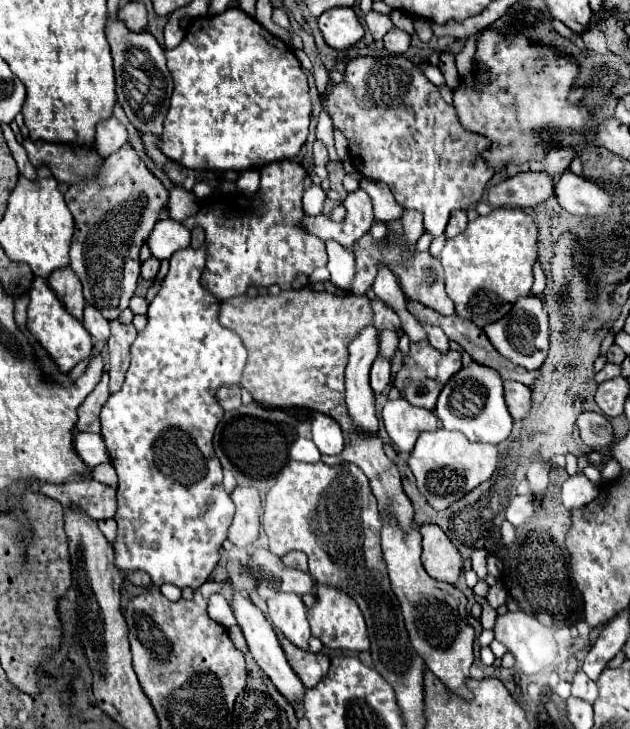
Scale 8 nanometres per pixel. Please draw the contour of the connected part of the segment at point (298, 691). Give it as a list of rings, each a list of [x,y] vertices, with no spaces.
[[[234,592],[232,594],[232,600],[230,600],[230,608],[234,612],[234,618],[238,622],[238,626],[242,628],[242,634],[246,638],[246,644],[256,660],[256,664],[266,672],[266,676],[274,682],[274,686],[280,690],[280,694],[292,702],[292,704],[298,704],[302,706],[302,700],[304,700],[304,684],[300,682],[300,678],[294,674],[294,670],[290,668],[280,644],[278,644],[278,638],[276,638],[276,632],[272,628],[272,624],[266,620],[266,616],[260,612],[258,606],[252,604],[252,600],[248,596],[244,596],[242,592]]]

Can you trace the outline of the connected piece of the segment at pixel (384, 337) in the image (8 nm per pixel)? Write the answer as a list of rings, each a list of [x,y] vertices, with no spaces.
[[[380,330],[380,354],[378,358],[394,358],[394,352],[398,348],[400,334],[394,330]]]

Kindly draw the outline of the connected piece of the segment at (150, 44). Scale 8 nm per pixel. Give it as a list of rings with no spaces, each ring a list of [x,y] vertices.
[[[106,18],[106,38],[112,48],[114,58],[114,74],[116,74],[116,96],[118,104],[124,108],[128,120],[134,124],[138,132],[162,134],[164,114],[170,104],[172,94],[172,76],[166,68],[164,48],[156,42],[156,38],[148,32],[130,32],[124,22],[118,18]]]

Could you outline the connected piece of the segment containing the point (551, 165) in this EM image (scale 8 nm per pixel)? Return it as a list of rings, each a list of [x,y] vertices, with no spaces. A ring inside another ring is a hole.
[[[560,148],[560,150],[552,150],[548,152],[546,160],[544,162],[526,162],[522,166],[516,166],[516,164],[510,164],[506,168],[506,176],[514,176],[514,174],[520,174],[520,172],[544,172],[548,176],[560,176],[564,170],[568,170],[570,162],[578,156],[578,152],[574,148]]]

